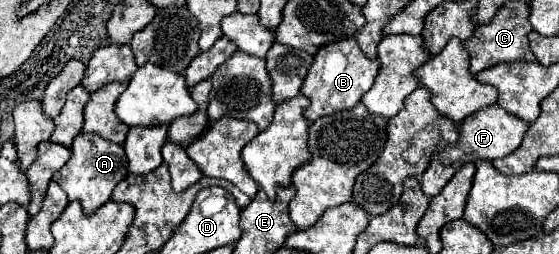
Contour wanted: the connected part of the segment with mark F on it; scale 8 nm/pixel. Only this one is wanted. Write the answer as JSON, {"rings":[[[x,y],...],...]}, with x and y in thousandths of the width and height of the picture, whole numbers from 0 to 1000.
{"rings":[[[875,417],[875,425],[860,425],[857,441],[843,449],[839,465],[832,465],[825,480],[825,551],[814,575],[800,575],[789,598],[775,606],[767,661],[757,677],[753,693],[753,732],[757,756],[771,780],[782,772],[792,732],[814,693],[814,677],[839,646],[839,638],[853,638],[853,630],[889,630],[900,614],[911,614],[914,598],[921,598],[932,575],[932,551],[943,520],[946,488],[936,480],[932,465],[911,449],[907,433],[893,425],[893,417]]]}

